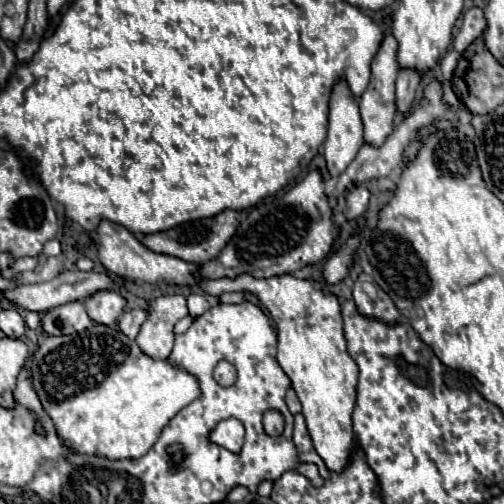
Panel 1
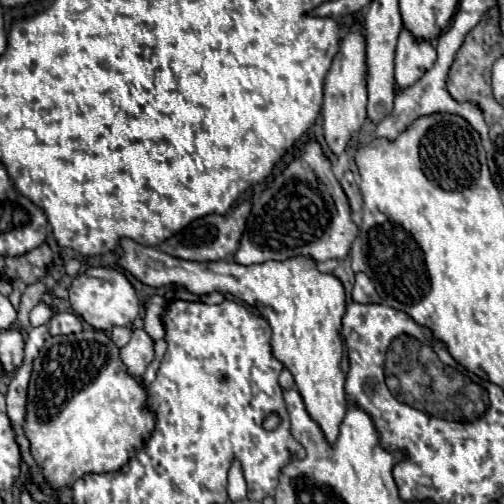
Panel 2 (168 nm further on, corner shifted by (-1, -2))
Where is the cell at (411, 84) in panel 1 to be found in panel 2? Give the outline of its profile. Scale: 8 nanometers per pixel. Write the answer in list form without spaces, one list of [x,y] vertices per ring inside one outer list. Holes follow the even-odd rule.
[[[401,32],[395,52],[395,82],[397,88],[413,86],[437,60],[437,52],[429,42],[415,42],[409,32]]]

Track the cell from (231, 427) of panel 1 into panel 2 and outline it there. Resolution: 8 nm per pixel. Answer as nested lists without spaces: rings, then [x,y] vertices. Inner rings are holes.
[[[233,460],[231,468],[229,468],[229,500],[237,502],[237,500],[245,500],[247,498],[247,484],[243,478],[243,468],[239,460]]]

